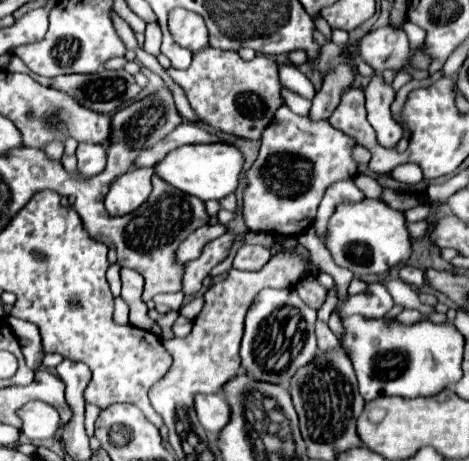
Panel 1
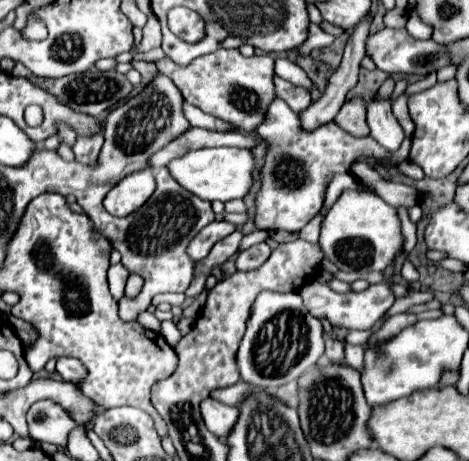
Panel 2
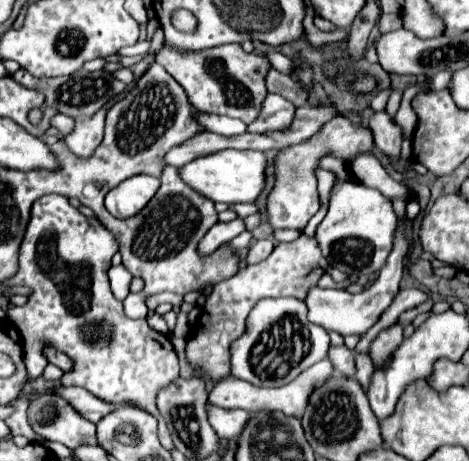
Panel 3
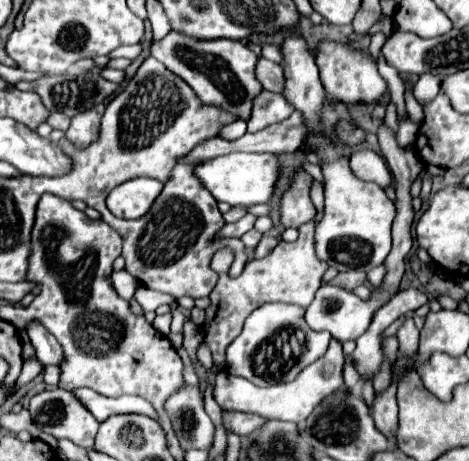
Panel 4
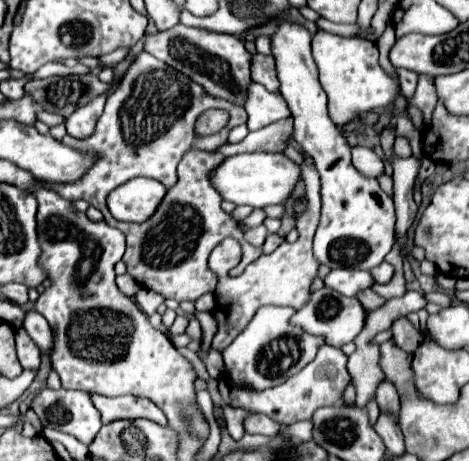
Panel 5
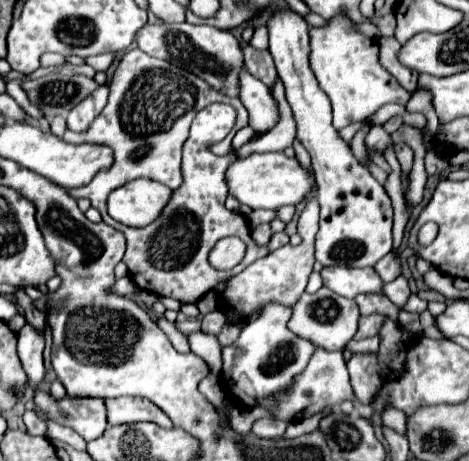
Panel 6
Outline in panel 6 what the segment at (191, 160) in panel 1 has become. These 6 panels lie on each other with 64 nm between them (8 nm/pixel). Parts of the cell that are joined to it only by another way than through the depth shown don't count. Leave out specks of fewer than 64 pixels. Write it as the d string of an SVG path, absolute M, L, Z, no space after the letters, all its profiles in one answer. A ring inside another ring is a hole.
M264 152L250 154L246 158L236 158L226 170L228 194L240 200L240 204L256 208L280 208L284 204L298 204L304 194L314 188L308 172L298 164L296 158L288 158L284 152Z

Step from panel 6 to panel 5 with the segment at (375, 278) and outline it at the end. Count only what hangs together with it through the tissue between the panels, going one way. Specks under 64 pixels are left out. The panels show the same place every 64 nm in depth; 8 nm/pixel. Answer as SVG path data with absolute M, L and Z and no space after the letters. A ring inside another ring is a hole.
M338 268L326 276L324 284L332 290L338 290L344 296L356 296L360 290L370 288L374 284L374 280L372 280L370 272L352 270L352 268Z

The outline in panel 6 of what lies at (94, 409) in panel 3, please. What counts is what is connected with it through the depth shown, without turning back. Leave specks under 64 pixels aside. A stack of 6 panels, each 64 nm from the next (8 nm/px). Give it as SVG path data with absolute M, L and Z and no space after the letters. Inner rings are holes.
M122 396L114 400L104 400L108 424L132 424L132 422L154 422L162 428L172 428L172 422L160 408L156 408L150 400Z

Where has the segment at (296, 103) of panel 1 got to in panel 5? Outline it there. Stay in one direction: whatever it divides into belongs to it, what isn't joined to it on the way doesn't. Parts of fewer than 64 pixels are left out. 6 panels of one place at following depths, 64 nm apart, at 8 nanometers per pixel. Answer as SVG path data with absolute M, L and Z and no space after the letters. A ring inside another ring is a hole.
M262 54L252 56L252 80L262 84L268 92L278 92L280 88L278 72L274 66L276 64L272 56L262 56Z

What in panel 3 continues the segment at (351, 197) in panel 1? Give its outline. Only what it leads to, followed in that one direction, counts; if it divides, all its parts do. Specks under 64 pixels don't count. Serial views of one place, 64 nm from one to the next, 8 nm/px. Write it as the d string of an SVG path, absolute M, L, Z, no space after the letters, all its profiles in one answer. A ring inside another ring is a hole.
M330 156L322 158L319 162L319 167L323 167L326 170L334 172L340 180L348 180L350 176L348 176L348 171L346 170L346 164L344 161L336 158L332 158Z

